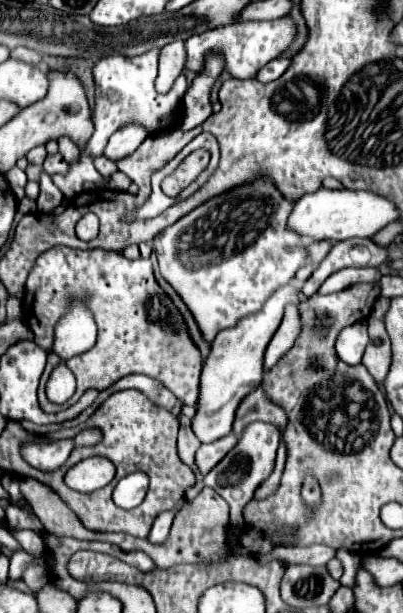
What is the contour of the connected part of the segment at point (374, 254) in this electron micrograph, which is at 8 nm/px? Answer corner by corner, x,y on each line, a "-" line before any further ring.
345,239
337,241
313,275
305,281
303,293
309,297
317,293
321,283
335,271
345,267
379,267
387,259
387,249
375,245
369,239

